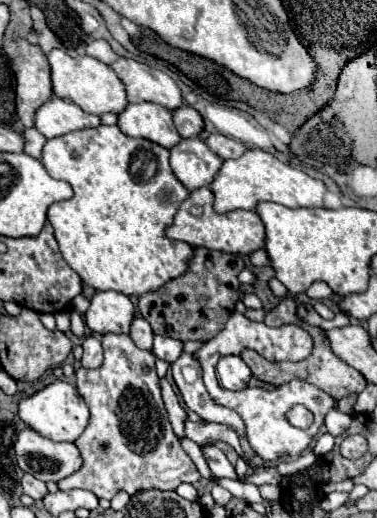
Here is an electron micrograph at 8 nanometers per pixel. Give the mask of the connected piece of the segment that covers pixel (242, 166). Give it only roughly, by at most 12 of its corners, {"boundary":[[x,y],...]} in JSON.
{"boundary":[[261,149],[223,161],[213,209],[323,207],[325,185]]}

